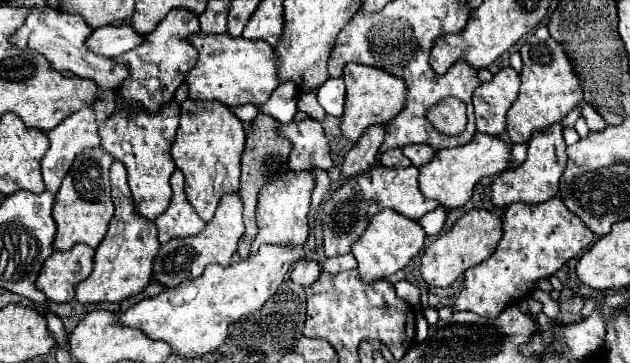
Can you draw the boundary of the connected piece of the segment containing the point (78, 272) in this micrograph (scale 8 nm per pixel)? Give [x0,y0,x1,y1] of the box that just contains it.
[36,245,94,303]

